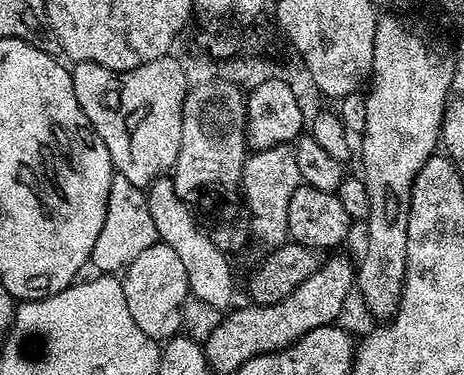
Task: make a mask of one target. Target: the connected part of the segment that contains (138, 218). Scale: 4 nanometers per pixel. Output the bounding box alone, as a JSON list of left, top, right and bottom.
[91,173,158,274]

